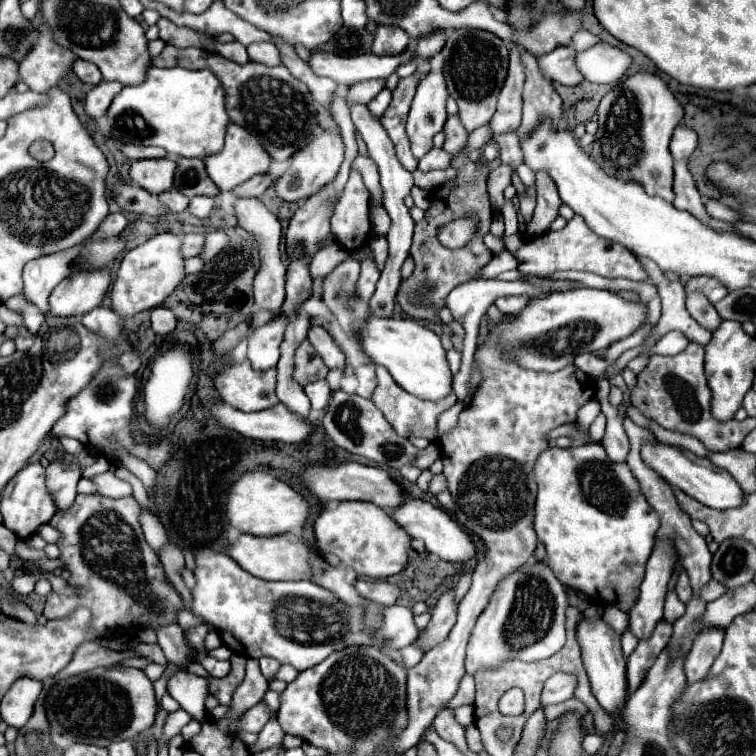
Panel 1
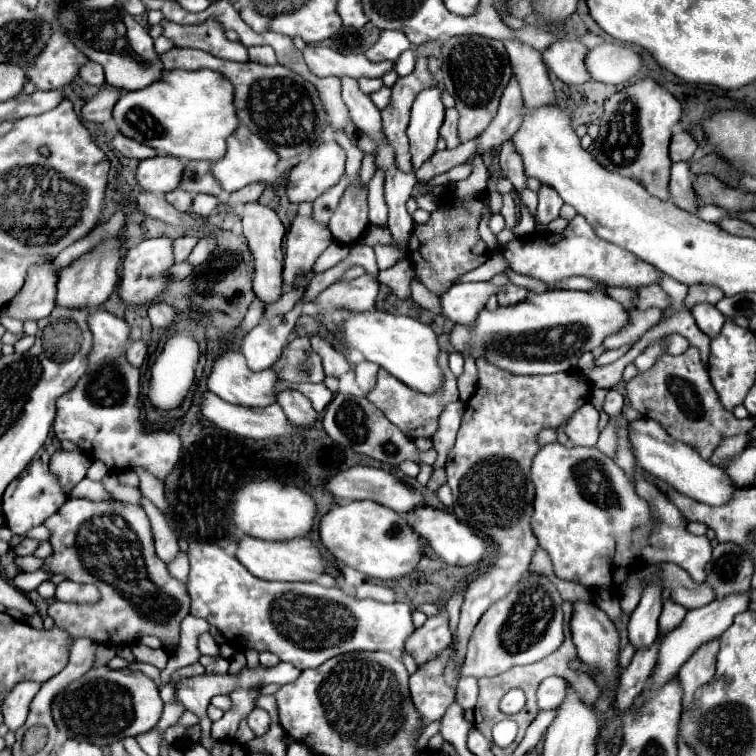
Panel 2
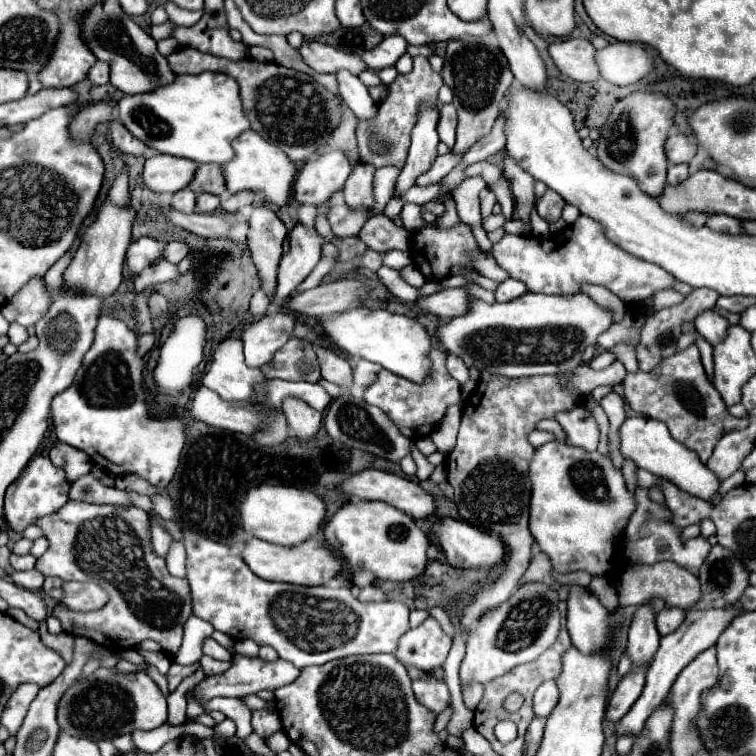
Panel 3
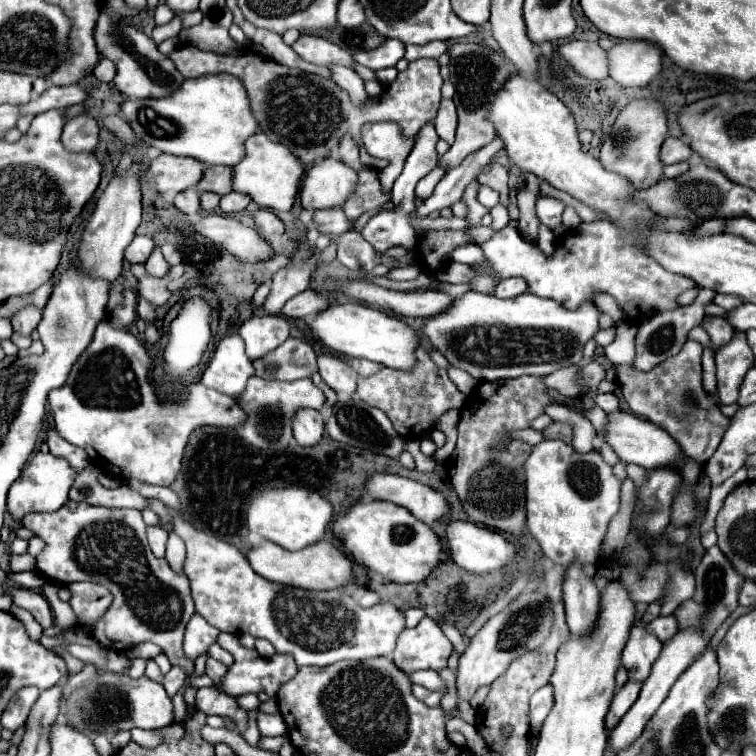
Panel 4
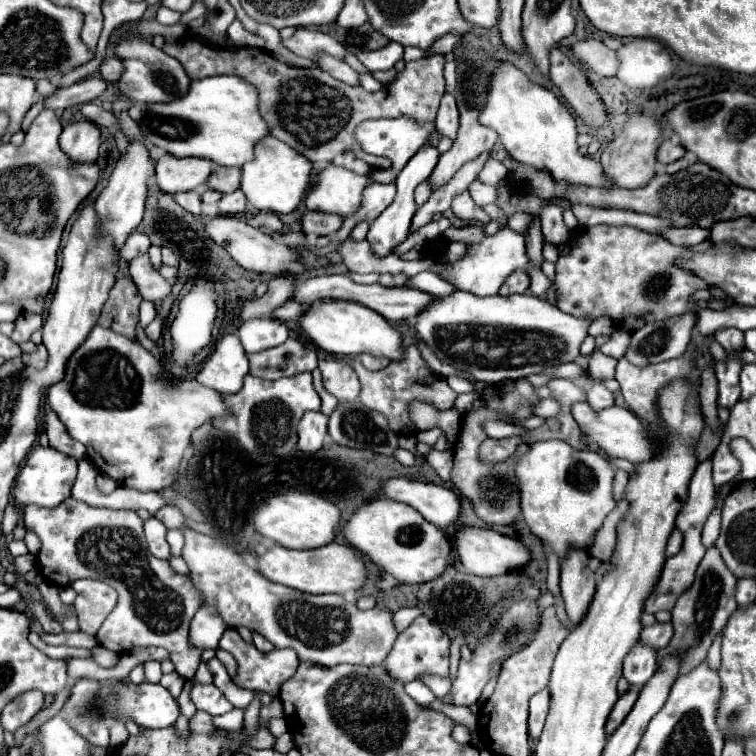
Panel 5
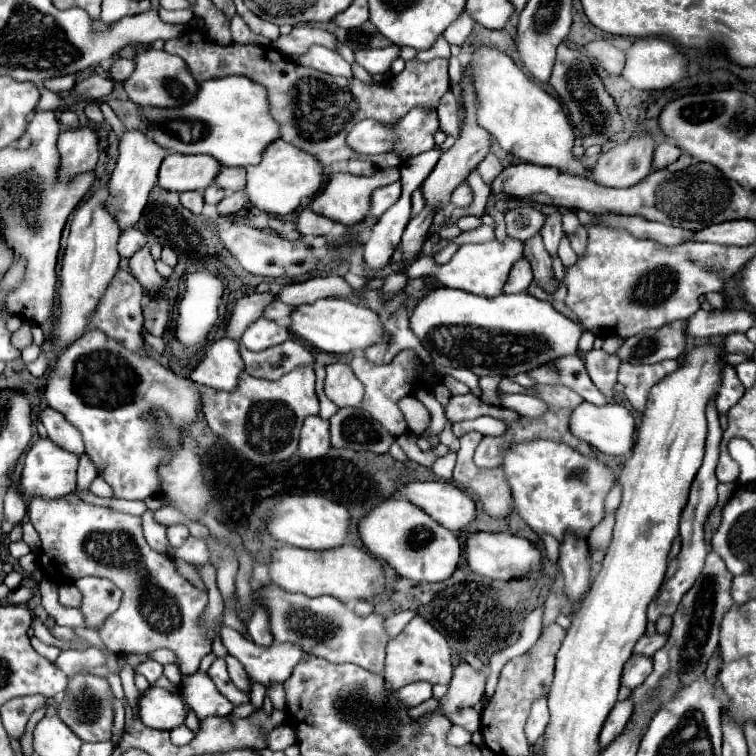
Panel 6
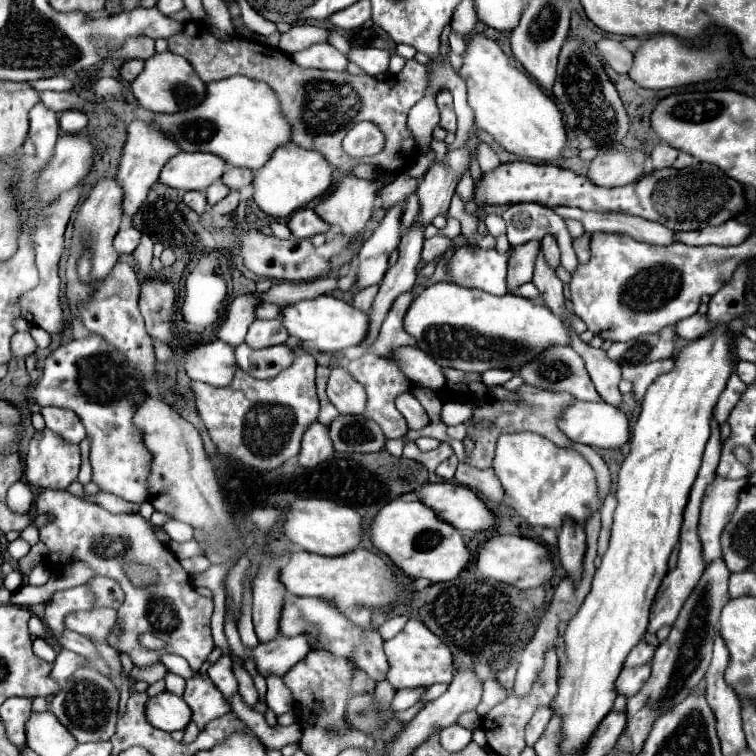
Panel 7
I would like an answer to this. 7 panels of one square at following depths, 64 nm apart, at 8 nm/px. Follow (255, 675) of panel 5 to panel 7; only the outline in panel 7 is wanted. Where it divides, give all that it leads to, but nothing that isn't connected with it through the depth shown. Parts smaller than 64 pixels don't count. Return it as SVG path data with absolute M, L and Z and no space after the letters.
M226 618L224 634L226 634L232 654L240 658L242 662L252 660L256 664L258 674L264 678L268 678L270 674L284 678L286 672L310 652L310 644L308 644L306 636L294 636L294 638L278 636L276 640L272 640L268 644L248 648L242 644L236 624L230 618Z

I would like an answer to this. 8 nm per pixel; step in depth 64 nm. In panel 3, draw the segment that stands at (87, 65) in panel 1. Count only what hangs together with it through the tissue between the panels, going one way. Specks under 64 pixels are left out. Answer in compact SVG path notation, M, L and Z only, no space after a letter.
M96 62L96 64L88 70L86 78L88 78L92 84L108 84L108 64Z

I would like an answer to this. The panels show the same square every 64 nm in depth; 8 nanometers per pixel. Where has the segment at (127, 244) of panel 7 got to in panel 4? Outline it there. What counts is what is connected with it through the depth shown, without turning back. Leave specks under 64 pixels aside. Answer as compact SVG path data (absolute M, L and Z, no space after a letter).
M136 236L132 240L132 244L126 248L124 258L128 262L132 262L132 264L144 264L150 258L150 254L154 252L154 248L158 248L158 246L154 244L152 238L148 238L148 236Z

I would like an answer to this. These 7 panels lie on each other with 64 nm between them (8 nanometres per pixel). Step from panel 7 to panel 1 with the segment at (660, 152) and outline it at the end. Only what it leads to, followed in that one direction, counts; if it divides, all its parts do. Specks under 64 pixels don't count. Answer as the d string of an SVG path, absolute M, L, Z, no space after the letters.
M678 126L672 134L672 142L670 142L670 152L674 156L674 160L682 160L682 158L690 158L690 154L694 152L698 144L698 136L692 128L684 128Z

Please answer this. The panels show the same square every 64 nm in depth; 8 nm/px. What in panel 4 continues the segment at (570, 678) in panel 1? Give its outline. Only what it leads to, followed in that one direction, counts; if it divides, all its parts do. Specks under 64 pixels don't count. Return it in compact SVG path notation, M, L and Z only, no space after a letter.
M546 684L530 700L530 724L540 728L544 718L552 710L552 704L554 704L554 688L552 684Z

